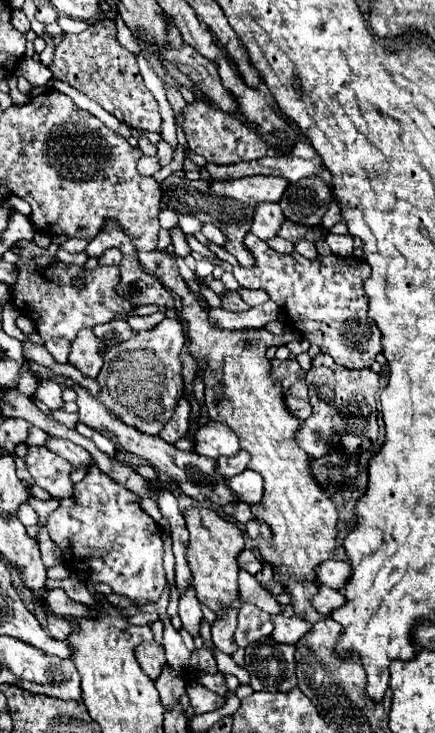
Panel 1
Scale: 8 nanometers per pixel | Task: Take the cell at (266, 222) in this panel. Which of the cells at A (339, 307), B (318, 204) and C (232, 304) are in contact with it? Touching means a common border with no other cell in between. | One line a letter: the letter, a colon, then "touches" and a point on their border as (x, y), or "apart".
A: touches (256, 236)
B: touches (281, 210)
C: apart

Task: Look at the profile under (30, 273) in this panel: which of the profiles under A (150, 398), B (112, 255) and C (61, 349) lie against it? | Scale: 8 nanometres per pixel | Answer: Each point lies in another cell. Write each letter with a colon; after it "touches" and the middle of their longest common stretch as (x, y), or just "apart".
A: touches (152, 327)
B: touches (107, 265)
C: touches (60, 337)

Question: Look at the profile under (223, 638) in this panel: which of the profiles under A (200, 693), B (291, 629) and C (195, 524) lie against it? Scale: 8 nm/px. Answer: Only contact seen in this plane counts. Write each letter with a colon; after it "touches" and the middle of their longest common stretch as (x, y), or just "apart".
A: apart
B: apart
C: touches (227, 608)

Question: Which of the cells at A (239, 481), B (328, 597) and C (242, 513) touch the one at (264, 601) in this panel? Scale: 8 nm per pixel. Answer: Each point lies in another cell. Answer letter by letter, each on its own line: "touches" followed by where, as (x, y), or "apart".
A: apart
B: apart
C: apart

